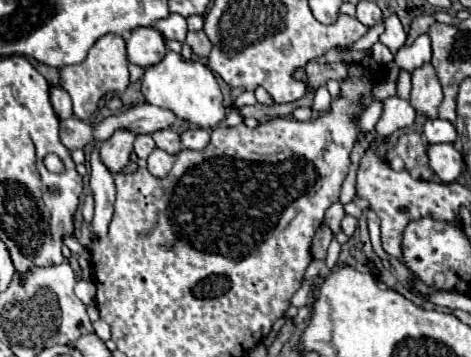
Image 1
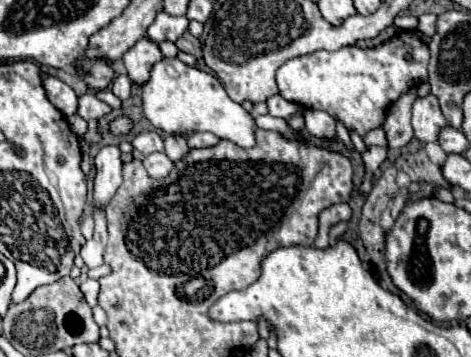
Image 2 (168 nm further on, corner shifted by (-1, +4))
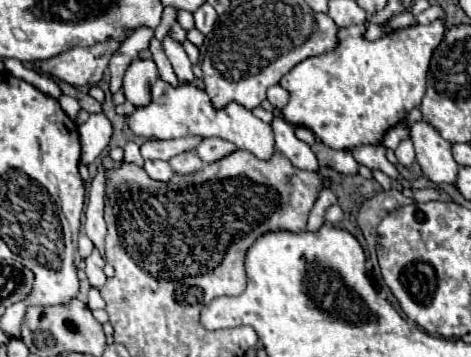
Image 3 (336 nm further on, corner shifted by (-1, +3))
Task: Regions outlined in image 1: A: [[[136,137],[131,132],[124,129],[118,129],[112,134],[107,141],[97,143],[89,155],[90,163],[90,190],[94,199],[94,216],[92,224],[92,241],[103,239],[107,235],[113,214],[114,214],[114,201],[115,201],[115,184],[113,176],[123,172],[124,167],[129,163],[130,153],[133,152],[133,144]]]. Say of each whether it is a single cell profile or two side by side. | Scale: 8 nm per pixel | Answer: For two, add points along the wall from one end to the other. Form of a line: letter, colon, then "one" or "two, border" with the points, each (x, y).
A: two, border (97, 147), (99, 159), (113, 175)

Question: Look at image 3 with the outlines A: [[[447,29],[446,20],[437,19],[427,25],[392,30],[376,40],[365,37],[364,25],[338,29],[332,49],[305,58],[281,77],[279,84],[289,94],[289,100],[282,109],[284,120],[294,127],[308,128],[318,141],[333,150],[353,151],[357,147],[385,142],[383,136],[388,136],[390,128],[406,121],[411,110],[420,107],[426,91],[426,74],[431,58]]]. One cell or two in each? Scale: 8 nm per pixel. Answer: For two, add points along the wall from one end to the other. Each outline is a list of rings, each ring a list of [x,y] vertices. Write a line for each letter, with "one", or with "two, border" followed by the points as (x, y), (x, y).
A: one

